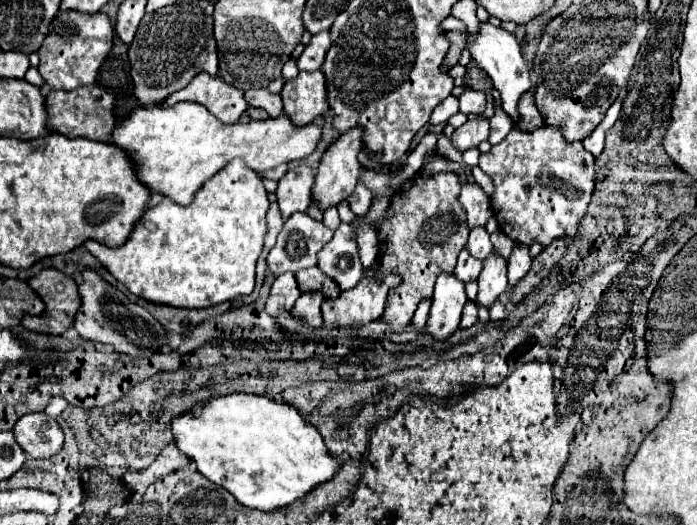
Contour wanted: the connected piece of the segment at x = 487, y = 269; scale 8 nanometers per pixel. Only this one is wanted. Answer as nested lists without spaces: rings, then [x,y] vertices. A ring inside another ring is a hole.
[[[490,254],[488,260],[484,260],[484,268],[478,280],[478,298],[476,306],[478,308],[490,308],[502,292],[508,290],[508,280],[506,280],[506,262],[498,258],[496,254]]]

